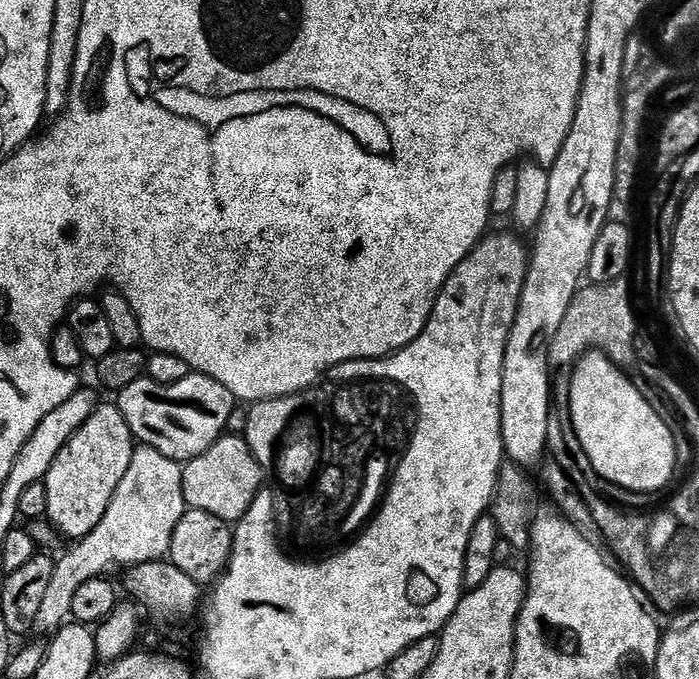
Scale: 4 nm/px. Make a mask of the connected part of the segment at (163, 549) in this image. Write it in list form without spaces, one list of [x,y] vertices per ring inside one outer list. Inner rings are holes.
[[[140,446],[133,451],[130,458],[130,470],[126,470],[126,478],[118,482],[118,490],[114,490],[114,498],[98,526],[88,536],[75,541],[71,545],[72,549],[56,560],[54,578],[50,581],[50,587],[46,589],[46,594],[42,598],[42,606],[38,610],[38,622],[35,631],[55,634],[69,623],[74,606],[74,594],[78,594],[81,586],[86,586],[86,582],[107,577],[108,572],[115,568],[127,570],[133,568],[135,564],[145,564],[162,560],[168,556],[170,542],[174,538],[174,530],[178,522],[183,518],[186,511],[184,502],[184,469],[178,461],[171,460],[165,454],[160,454],[158,450],[150,447]]]

